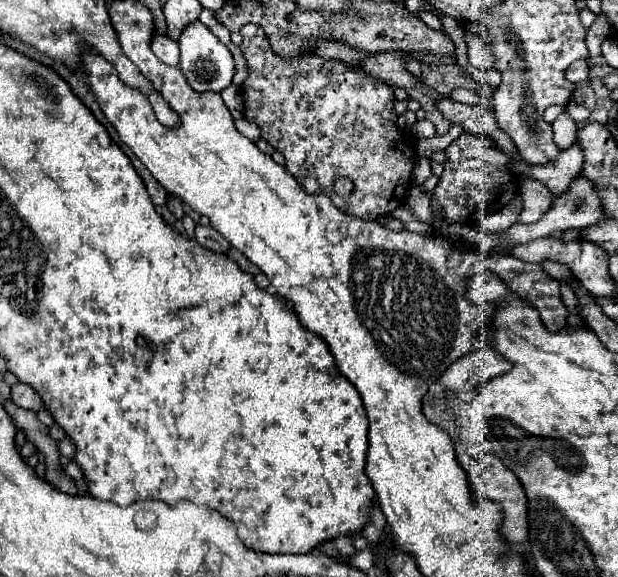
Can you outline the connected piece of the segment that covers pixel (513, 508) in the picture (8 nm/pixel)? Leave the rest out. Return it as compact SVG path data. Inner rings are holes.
M458 455L460 465L464 467L464 471L468 473L468 481L472 483L472 491L476 501L480 497L498 501L504 509L504 523L502 523L502 535L510 545L518 545L526 541L526 533L528 533L528 517L526 517L526 493L522 491L516 475L506 469L502 465L502 461L498 457L492 457L488 463L474 459L472 455Z

